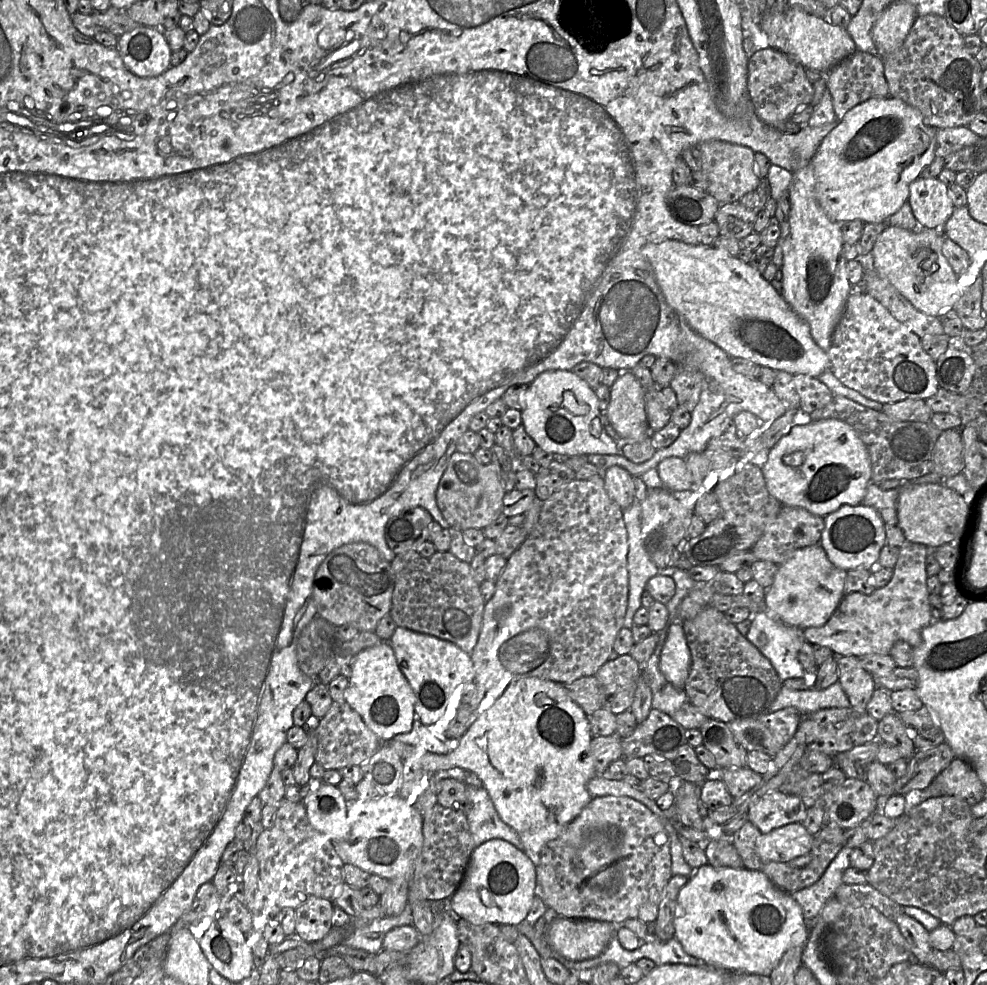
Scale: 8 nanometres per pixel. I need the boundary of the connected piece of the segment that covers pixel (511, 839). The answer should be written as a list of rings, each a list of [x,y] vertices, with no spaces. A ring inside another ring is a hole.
[[[466,785],[466,796],[466,817],[474,847],[489,839],[500,838],[522,849],[518,834],[500,818],[482,785]]]

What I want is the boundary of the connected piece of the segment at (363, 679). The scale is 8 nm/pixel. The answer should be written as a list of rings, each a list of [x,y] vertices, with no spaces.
[[[389,642],[367,648],[355,657],[348,687],[345,690],[345,702],[360,715],[366,726],[382,742],[387,742],[392,740],[395,735],[409,733],[412,730],[415,717],[414,692],[402,674]]]

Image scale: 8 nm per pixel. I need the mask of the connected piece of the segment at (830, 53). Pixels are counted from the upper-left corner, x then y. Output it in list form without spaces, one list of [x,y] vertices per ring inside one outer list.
[[[787,8],[782,13],[764,13],[759,26],[767,35],[770,48],[787,54],[805,69],[827,72],[856,51],[855,43],[845,28],[799,8]]]

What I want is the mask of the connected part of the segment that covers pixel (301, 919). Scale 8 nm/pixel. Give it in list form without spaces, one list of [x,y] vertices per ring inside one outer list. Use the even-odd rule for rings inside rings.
[[[308,896],[295,908],[295,933],[308,934],[330,922],[333,903],[318,896]]]

